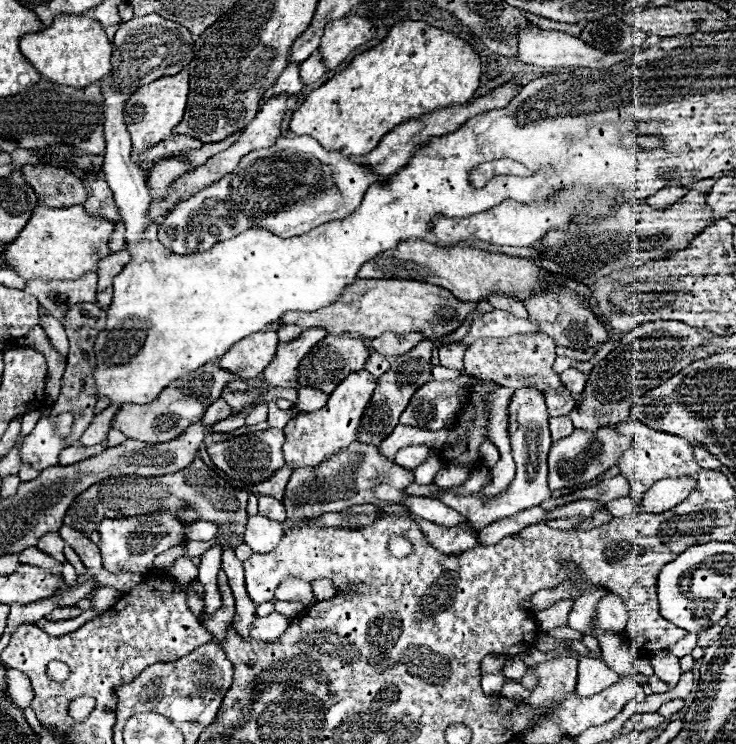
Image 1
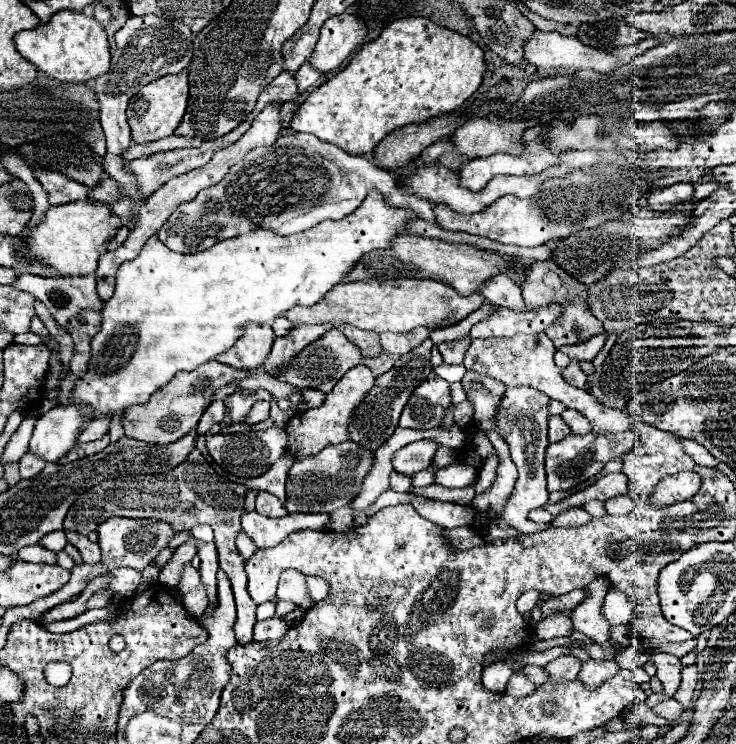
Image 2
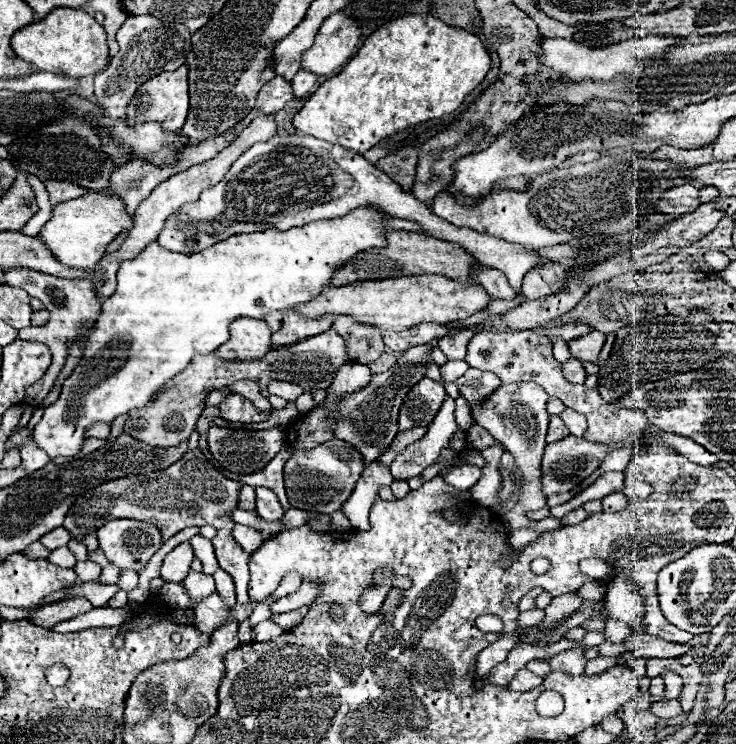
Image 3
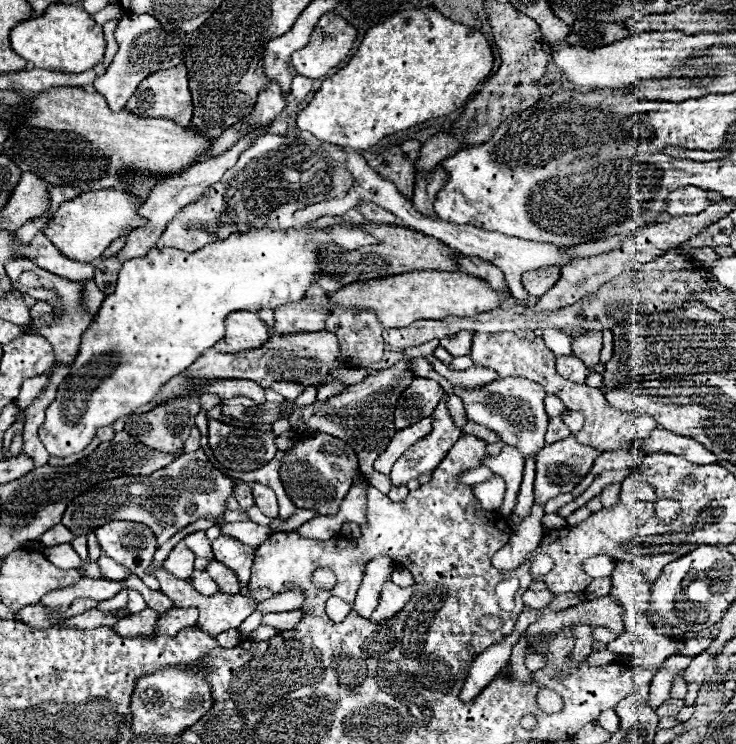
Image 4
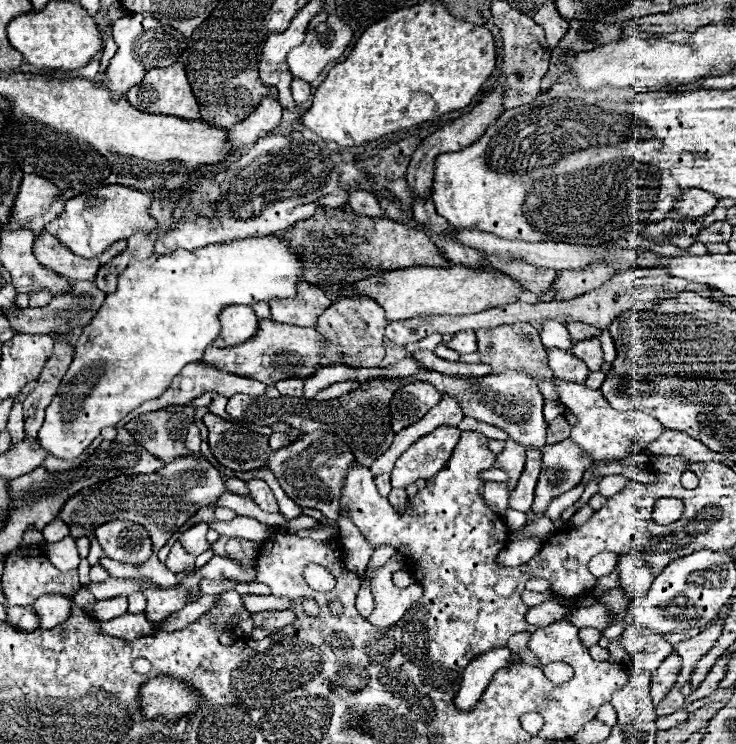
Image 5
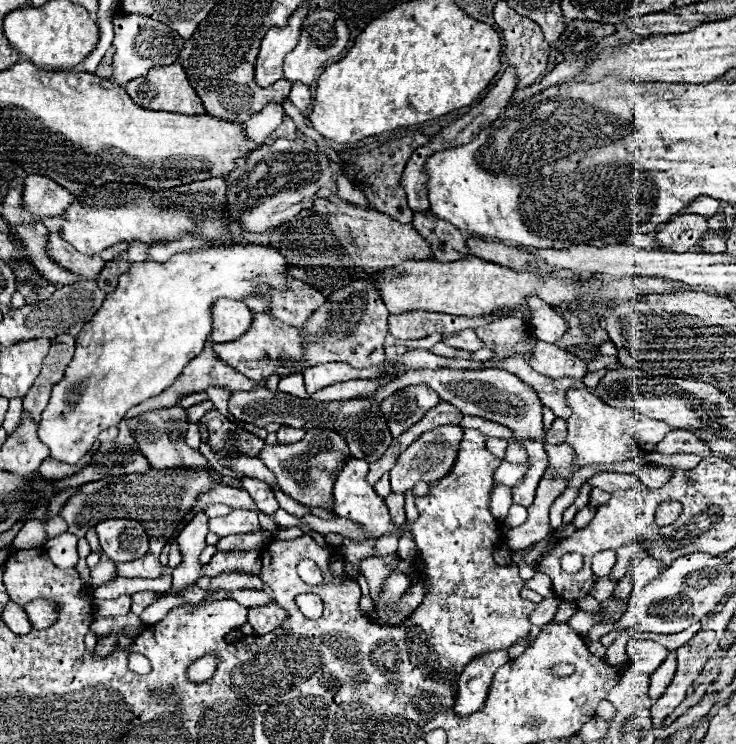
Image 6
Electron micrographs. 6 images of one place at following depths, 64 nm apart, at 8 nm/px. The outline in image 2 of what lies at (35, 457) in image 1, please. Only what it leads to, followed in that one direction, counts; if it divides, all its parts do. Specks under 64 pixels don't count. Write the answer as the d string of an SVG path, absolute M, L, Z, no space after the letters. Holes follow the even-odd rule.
M370 192L368 198L362 202L362 206L358 210L354 210L352 214L348 214L346 218L342 220L328 220L328 222L320 222L316 226L312 226L310 230L304 230L304 232L298 232L298 234L292 234L292 236L280 236L272 230L254 230L254 232L248 232L248 234L240 234L240 236L234 236L234 238L228 238L228 240L222 240L218 244L214 244L212 248L204 250L204 252L198 252L198 254L176 254L172 250L168 250L166 246L162 246L158 242L158 238L150 238L146 242L146 246L142 248L142 252L132 260L132 262L124 262L118 272L116 272L116 290L114 290L114 296L110 300L104 302L104 308L102 308L102 328L100 332L92 338L90 346L92 346L92 356L90 356L90 362L88 362L88 370L84 372L82 378L78 378L74 382L74 388L72 388L72 402L74 404L66 404L66 406L54 406L52 410L48 410L46 414L42 414L38 420L36 420L36 428L34 428L34 434L32 434L32 440L30 440L30 452L46 458L48 462L56 462L58 458L62 458L64 454L68 454L76 444L78 444L78 434L80 434L80 428L84 422L90 422L90 420L96 420L100 416L106 416L106 414L122 414L128 406L136 406L136 404L146 404L148 398L160 390L160 386L168 384L178 372L182 370L194 370L196 366L200 366L202 362L208 362L210 358L216 358L218 354L222 354L224 350L228 350L236 340L238 336L242 334L240 328L248 322L254 322L254 324L268 324L272 322L276 316L282 316L286 310L290 310L292 306L314 306L318 300L324 298L324 294L328 290L332 290L336 284L342 282L344 274L348 274L354 264L370 250L384 250L390 246L390 240L392 236L396 236L398 232L404 232L406 230L406 222L416 218L416 214L408 212L408 210L398 210L398 208L390 208L386 206L384 198L378 194L378 192ZM80 404L88 404L94 412L90 414L90 418L86 418L84 414L80 414Z

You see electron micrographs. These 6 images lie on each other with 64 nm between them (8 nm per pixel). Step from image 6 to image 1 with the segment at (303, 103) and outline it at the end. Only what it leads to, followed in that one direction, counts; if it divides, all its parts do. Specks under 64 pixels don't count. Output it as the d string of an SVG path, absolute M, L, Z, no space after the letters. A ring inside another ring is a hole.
M312 54L306 62L300 64L300 80L308 86L312 82L316 82L318 78L322 78L326 72L326 66L322 64L320 56L318 54Z

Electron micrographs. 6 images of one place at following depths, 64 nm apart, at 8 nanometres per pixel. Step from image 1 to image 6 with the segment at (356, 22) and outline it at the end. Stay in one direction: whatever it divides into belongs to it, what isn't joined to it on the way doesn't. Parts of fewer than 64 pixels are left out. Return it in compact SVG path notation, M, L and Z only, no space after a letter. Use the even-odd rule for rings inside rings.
M316 8L312 14L308 14L308 18L302 24L298 46L284 60L284 80L288 80L290 84L300 82L304 86L310 86L316 80L320 68L326 64L326 60L338 56L346 48L348 38L350 38L348 26L338 18L336 12Z

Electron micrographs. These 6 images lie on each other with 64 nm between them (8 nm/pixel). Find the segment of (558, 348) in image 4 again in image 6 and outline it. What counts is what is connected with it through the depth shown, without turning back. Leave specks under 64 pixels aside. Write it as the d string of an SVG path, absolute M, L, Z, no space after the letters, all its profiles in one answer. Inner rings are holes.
M537 296L528 297L527 304L532 310L532 326L534 326L534 334L538 340L544 342L554 342L556 338L560 338L566 332L566 320L552 310L548 304L544 304Z

